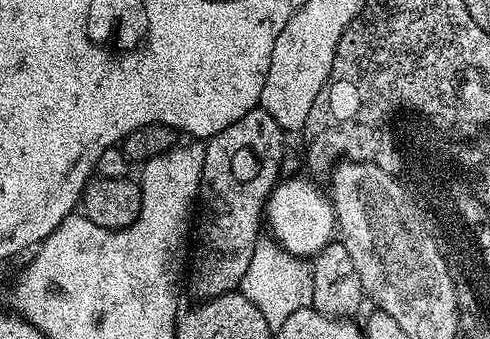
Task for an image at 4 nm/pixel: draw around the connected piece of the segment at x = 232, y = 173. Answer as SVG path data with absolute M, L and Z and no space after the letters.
M257 106L250 110L250 114L242 114L238 122L226 126L226 130L222 130L204 144L198 219L194 224L196 249L192 252L192 265L188 268L188 288L197 296L197 301L213 300L227 292L237 291L242 278L246 278L246 270L250 270L250 258L254 258L254 250L262 236L260 228L262 232L268 196L282 176L280 163L284 160L284 136L285 129L280 128L278 122L274 122L274 118L270 118L264 108Z

